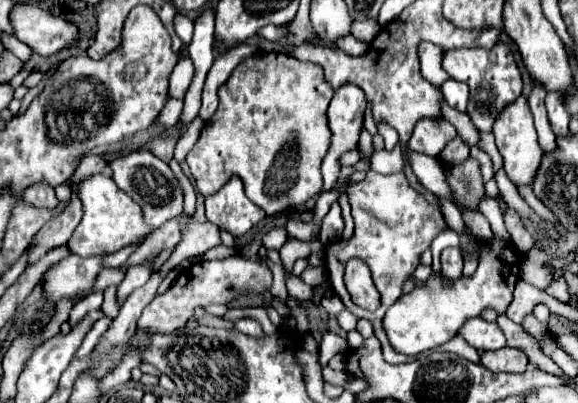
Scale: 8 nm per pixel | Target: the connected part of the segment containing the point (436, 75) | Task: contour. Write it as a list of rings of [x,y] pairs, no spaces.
[[[422,43],[422,47],[418,49],[418,55],[420,55],[424,79],[428,79],[432,85],[440,87],[448,79],[444,67],[442,67],[442,57],[444,57],[442,49],[434,47],[432,43]]]

